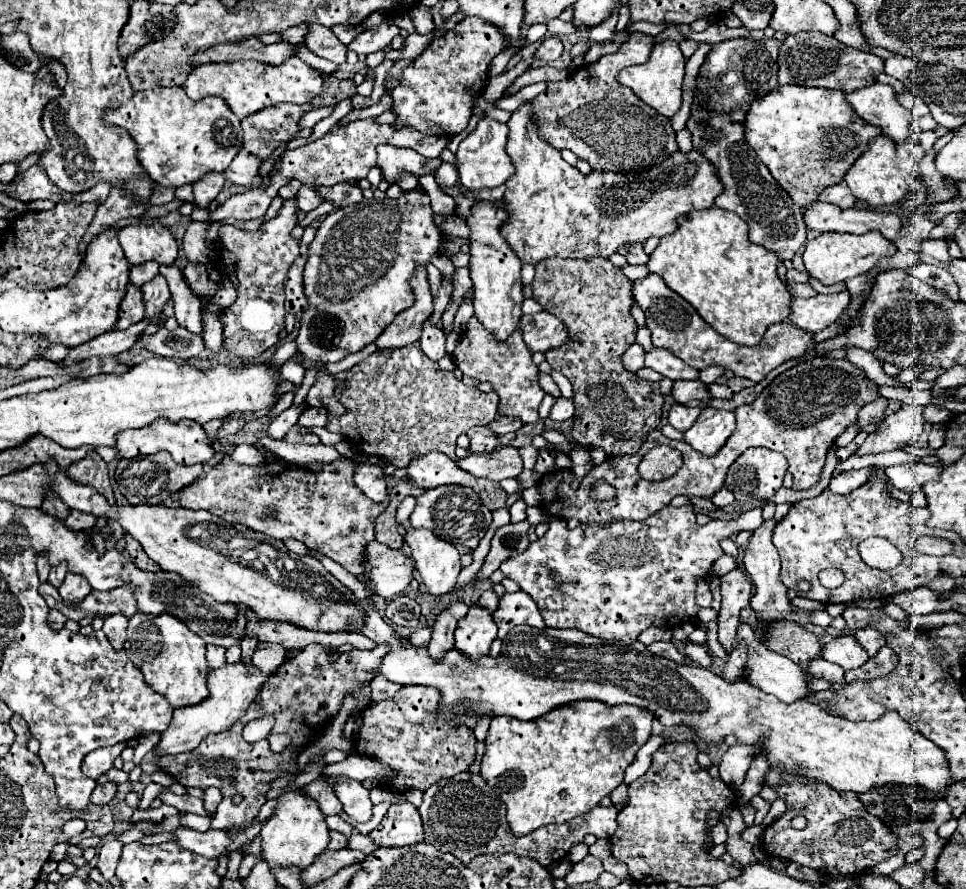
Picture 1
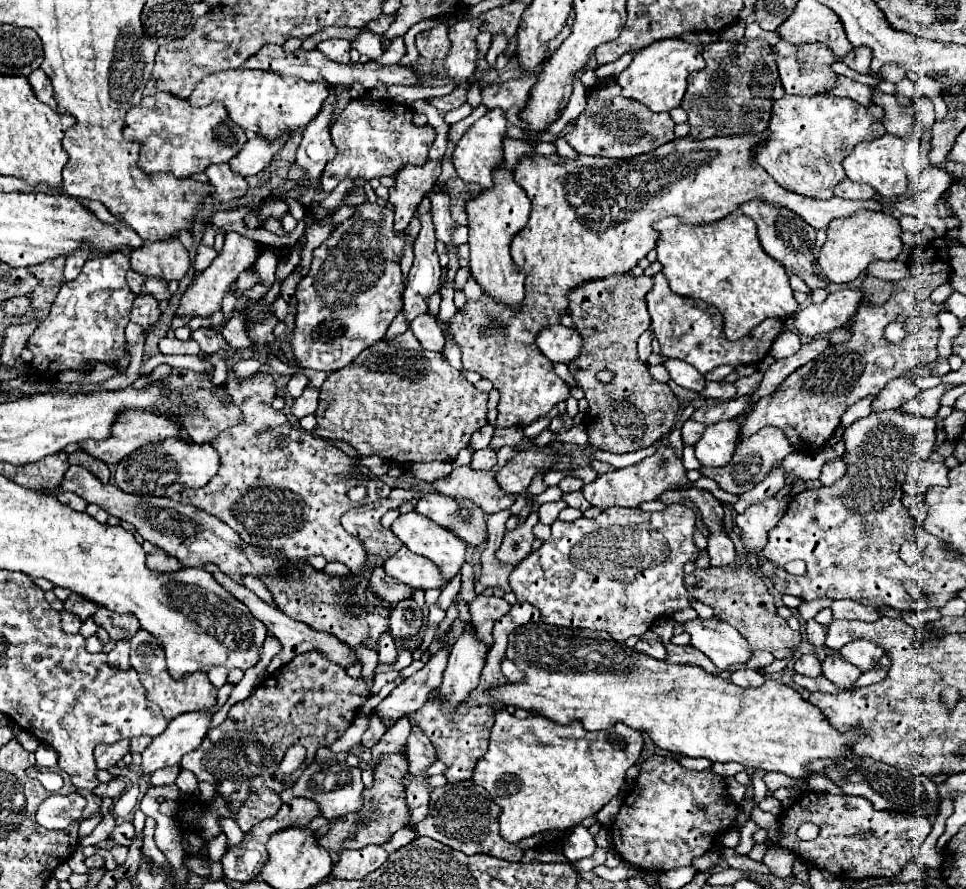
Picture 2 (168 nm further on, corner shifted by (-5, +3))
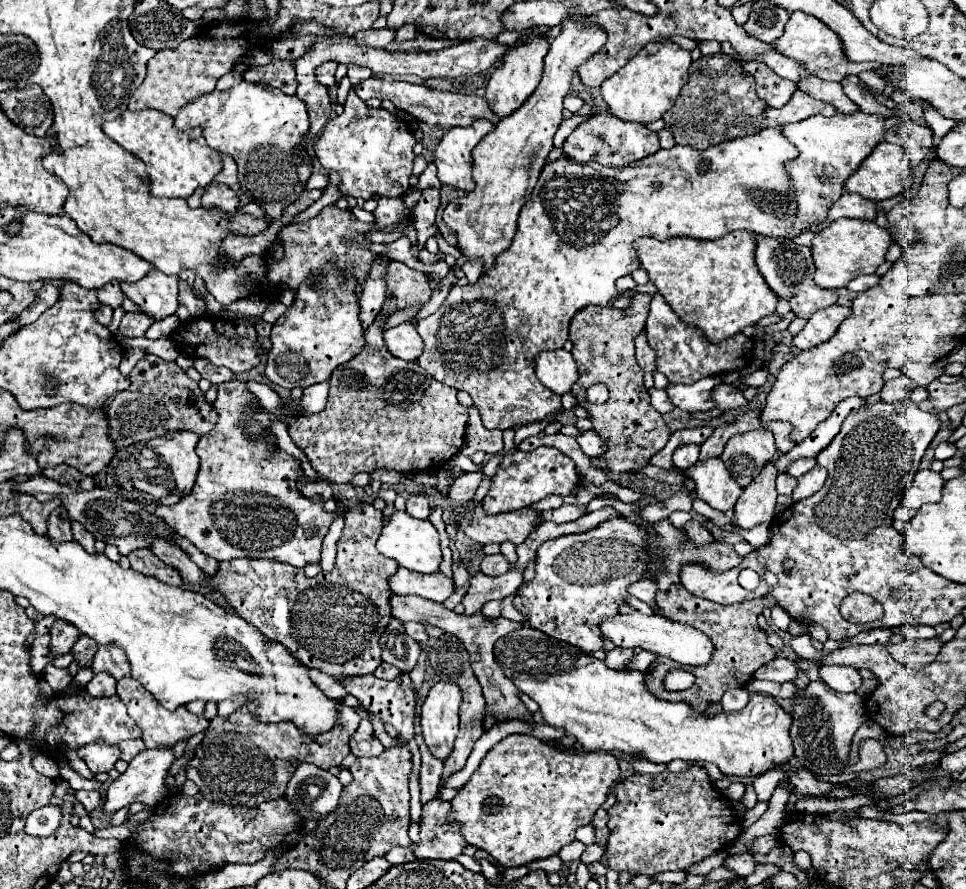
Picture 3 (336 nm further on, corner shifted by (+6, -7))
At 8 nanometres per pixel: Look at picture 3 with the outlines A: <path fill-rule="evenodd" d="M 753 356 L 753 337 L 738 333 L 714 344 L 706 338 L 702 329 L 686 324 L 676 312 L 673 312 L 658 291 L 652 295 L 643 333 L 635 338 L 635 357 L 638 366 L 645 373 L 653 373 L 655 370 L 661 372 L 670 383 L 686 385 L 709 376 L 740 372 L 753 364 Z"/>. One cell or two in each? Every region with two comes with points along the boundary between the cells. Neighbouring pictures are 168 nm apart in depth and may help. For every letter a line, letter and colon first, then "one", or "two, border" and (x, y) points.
A: two, border (643, 332), (649, 347), (654, 352), (654, 363), (657, 369)

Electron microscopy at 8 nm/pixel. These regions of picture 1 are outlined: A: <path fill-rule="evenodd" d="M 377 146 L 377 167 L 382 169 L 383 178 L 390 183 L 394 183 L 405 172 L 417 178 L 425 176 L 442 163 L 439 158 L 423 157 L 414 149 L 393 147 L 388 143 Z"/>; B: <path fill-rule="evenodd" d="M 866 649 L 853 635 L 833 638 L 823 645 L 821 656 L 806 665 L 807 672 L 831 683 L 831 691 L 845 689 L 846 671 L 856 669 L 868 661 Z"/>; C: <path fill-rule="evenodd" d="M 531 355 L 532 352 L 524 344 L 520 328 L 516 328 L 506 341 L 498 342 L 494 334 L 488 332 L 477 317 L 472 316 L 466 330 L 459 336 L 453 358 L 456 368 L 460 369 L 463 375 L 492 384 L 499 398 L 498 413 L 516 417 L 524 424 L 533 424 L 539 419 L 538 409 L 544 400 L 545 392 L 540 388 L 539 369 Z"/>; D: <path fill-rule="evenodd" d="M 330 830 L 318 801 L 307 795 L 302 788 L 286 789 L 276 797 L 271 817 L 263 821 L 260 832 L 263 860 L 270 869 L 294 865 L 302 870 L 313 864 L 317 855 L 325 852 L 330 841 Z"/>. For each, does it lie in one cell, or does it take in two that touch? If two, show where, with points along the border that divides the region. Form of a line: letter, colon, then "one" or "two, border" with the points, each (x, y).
A: one
B: two, border (820, 656), (838, 664), (845, 671)
C: one
D: one

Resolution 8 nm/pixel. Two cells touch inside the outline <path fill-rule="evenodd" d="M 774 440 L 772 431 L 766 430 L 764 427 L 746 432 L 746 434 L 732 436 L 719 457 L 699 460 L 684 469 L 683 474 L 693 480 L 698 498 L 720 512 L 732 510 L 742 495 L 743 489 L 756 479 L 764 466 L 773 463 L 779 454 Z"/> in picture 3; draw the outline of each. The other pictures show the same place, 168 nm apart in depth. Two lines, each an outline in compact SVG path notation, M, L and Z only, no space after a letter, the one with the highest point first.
M764 427L732 436L719 456L730 473L730 477L742 489L749 486L762 468L779 454L772 431Z
M720 457L699 460L695 464L689 465L689 468L684 469L683 474L693 480L698 498L710 504L712 508L720 510L720 512L734 509L736 501L738 501L743 492L743 489L736 483L736 480L730 477L730 473Z

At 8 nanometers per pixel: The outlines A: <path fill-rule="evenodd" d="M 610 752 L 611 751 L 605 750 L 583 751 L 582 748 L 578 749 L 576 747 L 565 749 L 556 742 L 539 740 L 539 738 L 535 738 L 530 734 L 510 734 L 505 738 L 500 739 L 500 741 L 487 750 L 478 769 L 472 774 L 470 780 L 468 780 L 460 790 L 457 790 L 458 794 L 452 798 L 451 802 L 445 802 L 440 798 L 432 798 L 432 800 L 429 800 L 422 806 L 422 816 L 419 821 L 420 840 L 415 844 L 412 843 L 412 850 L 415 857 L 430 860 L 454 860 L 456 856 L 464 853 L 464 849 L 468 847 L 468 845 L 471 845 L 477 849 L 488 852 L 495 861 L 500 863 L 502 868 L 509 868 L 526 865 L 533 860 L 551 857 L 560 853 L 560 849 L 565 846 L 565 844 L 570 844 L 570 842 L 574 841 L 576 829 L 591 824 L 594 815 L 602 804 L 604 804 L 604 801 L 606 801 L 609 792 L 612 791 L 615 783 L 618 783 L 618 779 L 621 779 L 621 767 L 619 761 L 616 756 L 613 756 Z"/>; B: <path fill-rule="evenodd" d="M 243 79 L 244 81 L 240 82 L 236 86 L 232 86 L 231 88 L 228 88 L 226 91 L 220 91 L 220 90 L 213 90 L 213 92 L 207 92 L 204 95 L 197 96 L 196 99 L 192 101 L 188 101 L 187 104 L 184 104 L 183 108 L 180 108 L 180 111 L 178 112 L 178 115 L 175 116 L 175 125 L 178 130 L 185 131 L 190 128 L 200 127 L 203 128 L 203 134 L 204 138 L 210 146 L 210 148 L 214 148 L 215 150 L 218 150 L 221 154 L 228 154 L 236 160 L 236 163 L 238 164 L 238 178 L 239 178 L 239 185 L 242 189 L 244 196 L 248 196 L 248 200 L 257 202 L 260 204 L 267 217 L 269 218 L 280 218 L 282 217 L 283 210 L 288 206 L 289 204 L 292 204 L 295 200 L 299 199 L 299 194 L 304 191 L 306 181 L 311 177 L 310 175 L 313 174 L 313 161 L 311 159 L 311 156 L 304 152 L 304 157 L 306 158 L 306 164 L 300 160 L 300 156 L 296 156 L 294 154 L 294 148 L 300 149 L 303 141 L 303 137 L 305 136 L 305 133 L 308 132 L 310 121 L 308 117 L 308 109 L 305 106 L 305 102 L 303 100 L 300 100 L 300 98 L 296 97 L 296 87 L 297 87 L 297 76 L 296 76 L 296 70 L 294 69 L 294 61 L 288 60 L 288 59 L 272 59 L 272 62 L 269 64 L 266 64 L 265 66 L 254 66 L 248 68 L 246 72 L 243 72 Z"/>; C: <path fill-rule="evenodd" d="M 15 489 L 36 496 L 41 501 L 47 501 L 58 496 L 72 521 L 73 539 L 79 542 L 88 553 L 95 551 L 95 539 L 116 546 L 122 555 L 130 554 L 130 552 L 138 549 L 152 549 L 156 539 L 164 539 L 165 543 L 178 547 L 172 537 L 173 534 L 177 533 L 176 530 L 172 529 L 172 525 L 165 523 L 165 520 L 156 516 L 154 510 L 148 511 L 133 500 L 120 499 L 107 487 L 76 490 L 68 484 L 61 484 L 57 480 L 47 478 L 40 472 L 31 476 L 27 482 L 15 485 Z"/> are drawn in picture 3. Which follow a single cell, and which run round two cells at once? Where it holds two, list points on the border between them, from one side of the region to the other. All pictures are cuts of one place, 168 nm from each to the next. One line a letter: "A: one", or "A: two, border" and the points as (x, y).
A: two, border (451, 802), (450, 813), (446, 818), (459, 824), (461, 835), (468, 844)
B: two, border (244, 81), (247, 80), (262, 83), (266, 86), (278, 87), (285, 93), (294, 95)
C: two, border (72, 521), (77, 520), (95, 538)

